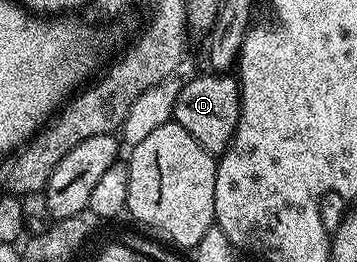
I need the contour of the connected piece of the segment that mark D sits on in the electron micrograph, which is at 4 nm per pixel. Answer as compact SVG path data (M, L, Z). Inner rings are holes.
M206 72L192 81L184 80L180 84L173 120L185 127L185 131L189 131L189 135L193 135L193 139L205 147L205 151L212 155L222 155L231 144L231 136L235 134L239 122L239 83L234 76Z

